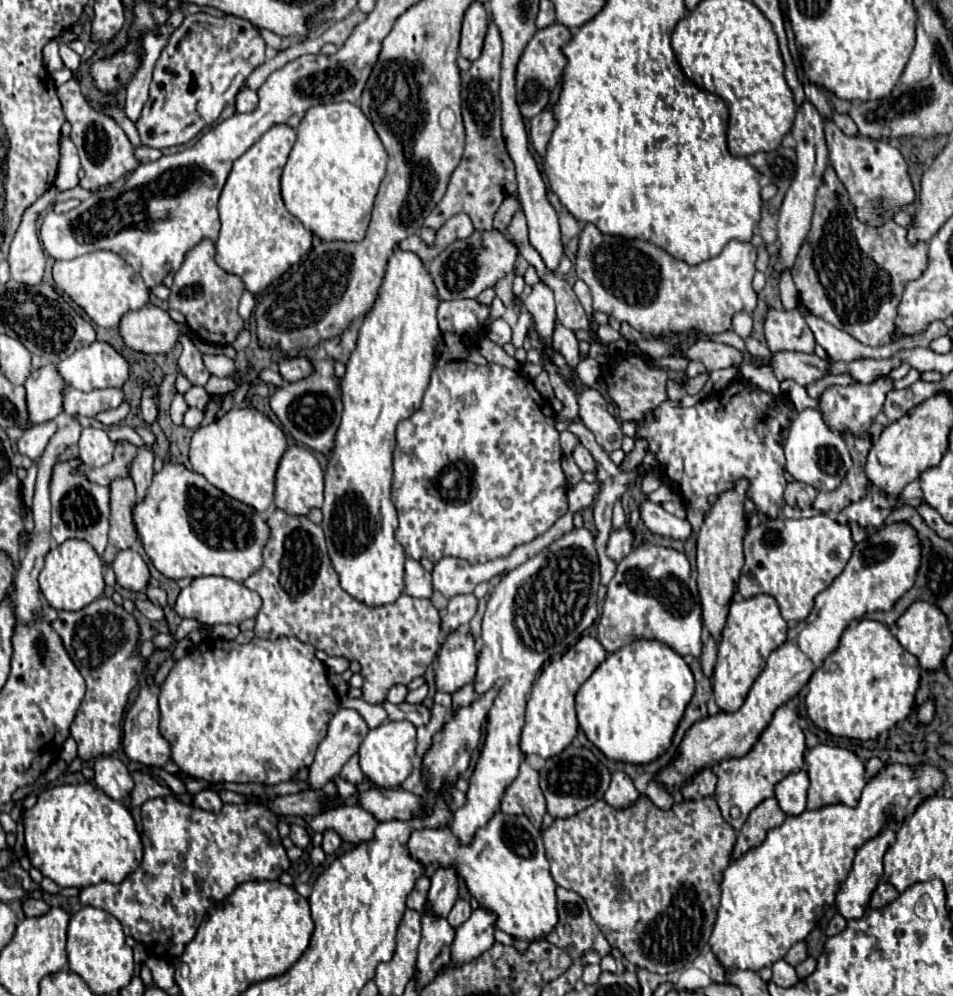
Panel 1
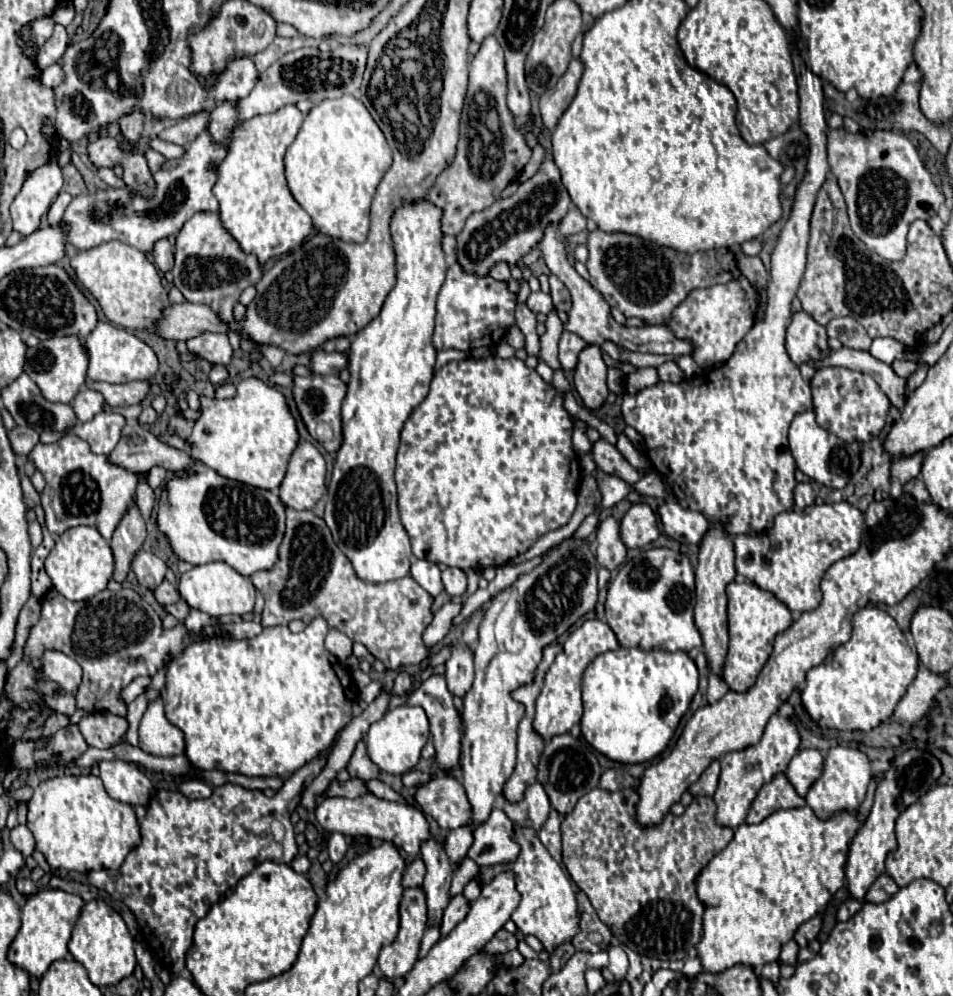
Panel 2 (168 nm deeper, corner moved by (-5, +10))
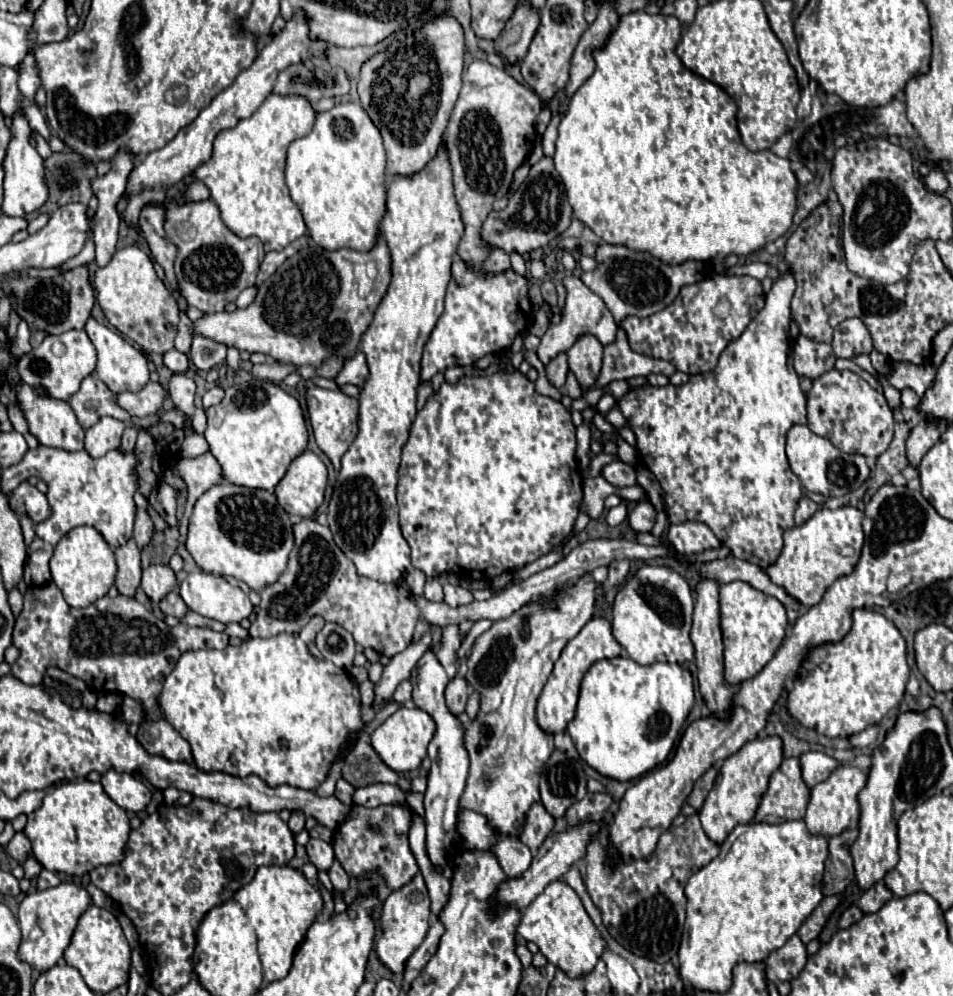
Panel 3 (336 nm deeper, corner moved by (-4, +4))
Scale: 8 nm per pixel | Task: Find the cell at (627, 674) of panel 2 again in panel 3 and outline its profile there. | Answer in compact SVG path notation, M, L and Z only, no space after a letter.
M616 656L612 660L594 662L592 668L586 672L580 686L576 716L566 730L580 758L588 766L592 766L598 774L606 778L628 782L656 768L668 758L692 706L694 706L694 684L692 684L692 674L686 668L678 664L668 664L668 662L642 666L630 658Z

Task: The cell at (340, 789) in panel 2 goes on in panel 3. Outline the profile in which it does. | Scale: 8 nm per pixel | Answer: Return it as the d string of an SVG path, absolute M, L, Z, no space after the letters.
M370 784L354 792L354 804L376 808L382 804L402 804L406 800L406 790L394 784Z

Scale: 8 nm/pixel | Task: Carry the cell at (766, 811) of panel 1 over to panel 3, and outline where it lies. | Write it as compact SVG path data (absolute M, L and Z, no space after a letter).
M784 758L780 768L770 778L754 822L782 824L788 820L800 820L804 818L808 800L810 788L802 780L800 758Z

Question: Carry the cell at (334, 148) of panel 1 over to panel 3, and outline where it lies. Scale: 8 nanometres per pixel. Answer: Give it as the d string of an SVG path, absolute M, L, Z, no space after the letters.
M336 104L332 110L316 114L312 132L294 140L288 148L286 184L290 188L292 200L298 204L304 216L310 238L318 246L326 250L352 248L362 252L374 248L376 236L380 232L380 222L386 214L386 150L382 146L378 128L366 116L360 104Z

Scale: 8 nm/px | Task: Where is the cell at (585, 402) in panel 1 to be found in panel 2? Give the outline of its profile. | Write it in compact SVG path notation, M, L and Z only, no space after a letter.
M591 344L579 354L579 364L575 368L575 390L579 390L579 396L589 410L599 410L607 396L609 388L605 382L607 366L601 358L601 348Z

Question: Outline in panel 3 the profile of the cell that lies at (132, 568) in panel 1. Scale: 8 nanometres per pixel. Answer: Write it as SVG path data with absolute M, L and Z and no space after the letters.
M152 564L142 570L142 590L152 602L160 602L168 592L176 588L178 588L178 580L170 566Z

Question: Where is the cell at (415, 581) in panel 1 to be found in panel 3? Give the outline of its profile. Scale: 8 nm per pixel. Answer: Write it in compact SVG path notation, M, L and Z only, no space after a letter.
M428 578L426 586L424 586L424 598L428 598L430 602L442 602L444 594L442 594L442 584L436 578Z

